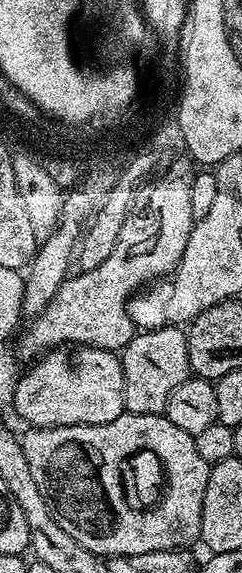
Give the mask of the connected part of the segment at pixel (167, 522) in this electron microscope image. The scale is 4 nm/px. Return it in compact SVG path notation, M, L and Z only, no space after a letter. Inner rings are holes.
M124 413L120 414L118 418L115 420L111 420L107 424L99 424L98 426L35 426L29 429L26 429L26 434L22 433L20 435L21 447L23 448L23 456L27 456L27 465L31 468L31 477L35 480L35 484L39 488L39 492L43 492L43 500L47 500L47 504L51 508L51 512L55 516L55 520L59 520L59 524L63 528L63 532L67 532L67 536L72 536L79 544L83 544L83 548L87 548L90 552L98 556L112 556L114 554L122 554L123 556L135 556L139 552L163 552L164 550L179 550L182 548L192 547L192 542L195 543L201 537L201 517L203 516L203 492L207 492L207 476L209 475L210 462L207 460L203 460L203 456L199 456L198 450L195 448L195 440L193 439L192 434L188 434L187 432L183 432L183 428L175 428L175 424L171 424L171 420L165 417L164 414L131 414ZM143 442L145 444L149 444L153 450L157 450L159 452L159 456L165 460L165 466L167 466L167 474L169 474L169 488L167 488L167 496L165 496L165 500L163 500L163 504L161 504L161 508L155 512L155 510L151 510L151 512L127 512L127 510L123 510L123 500L121 500L121 488L119 486L125 486L125 454L129 454L129 452L133 452L135 448L141 448L143 446Z

